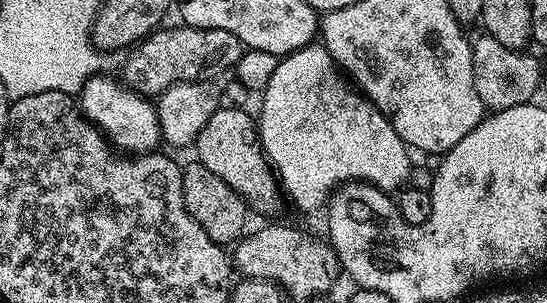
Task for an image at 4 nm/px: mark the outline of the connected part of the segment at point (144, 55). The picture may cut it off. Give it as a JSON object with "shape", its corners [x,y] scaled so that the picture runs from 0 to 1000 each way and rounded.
{"shape":[[[324,83],[316,102],[300,102],[287,96],[278,112],[256,132],[247,162],[232,172],[234,198],[227,208],[227,248],[223,261],[243,300],[250,300],[265,320],[289,320],[311,281],[320,274],[356,274],[360,264],[388,267],[393,248],[402,248],[408,234],[422,238],[431,208],[446,185],[450,165],[446,145],[439,142],[428,109],[411,102],[411,96],[369,96],[351,92],[338,83]]]}

